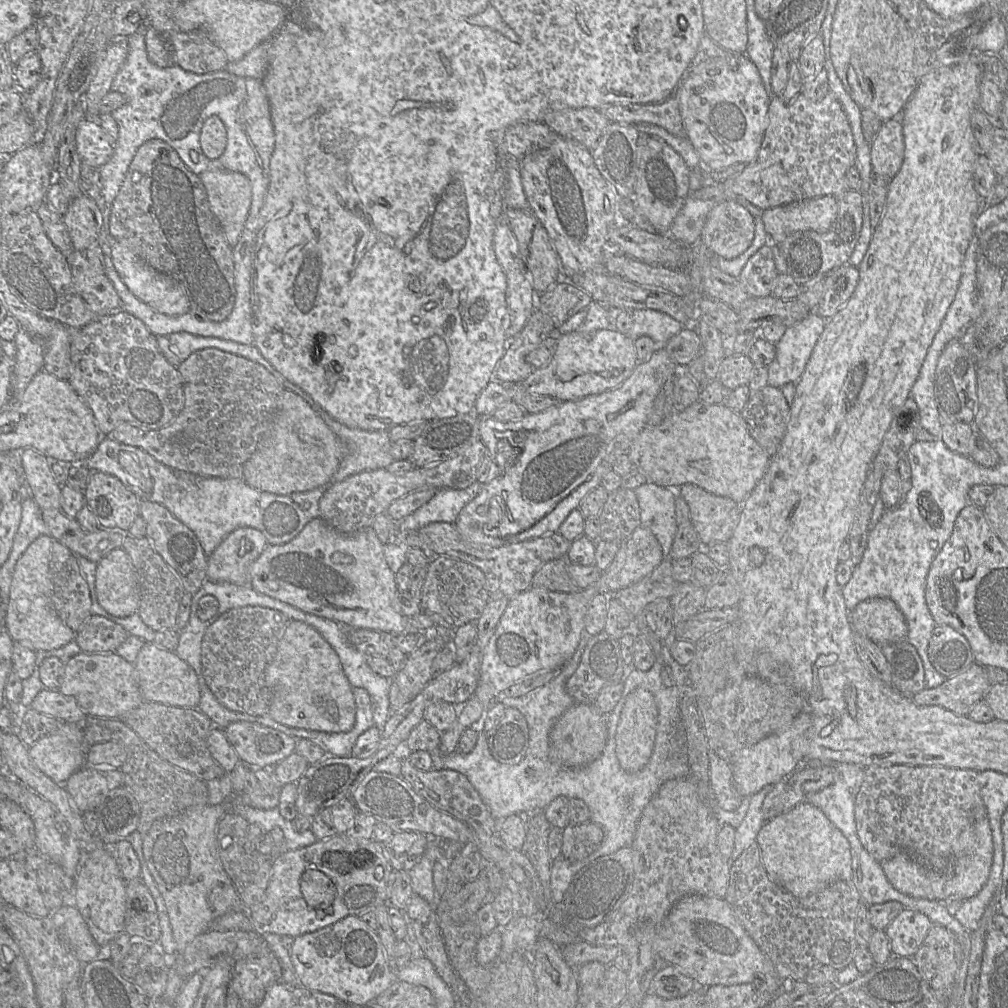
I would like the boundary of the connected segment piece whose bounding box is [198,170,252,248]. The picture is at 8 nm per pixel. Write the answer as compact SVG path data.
M209 170L198 176L206 189L211 210L219 220L229 246L234 248L239 241L250 210L251 183L244 174L228 170Z

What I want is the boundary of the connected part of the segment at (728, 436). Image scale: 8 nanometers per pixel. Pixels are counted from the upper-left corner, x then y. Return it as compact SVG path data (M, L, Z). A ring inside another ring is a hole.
M700 399L682 412L671 413L661 424L646 426L632 443L628 455L633 465L647 478L647 483L679 489L684 484L694 484L715 495L730 497L740 505L765 474L770 458L750 435L740 412L723 403L708 404Z

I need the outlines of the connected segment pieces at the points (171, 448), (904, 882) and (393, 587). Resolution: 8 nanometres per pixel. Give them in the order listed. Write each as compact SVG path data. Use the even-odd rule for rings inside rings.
M217 348L193 352L177 368L183 381L185 402L182 411L170 424L158 430L143 430L122 422L106 437L140 448L174 470L190 472L200 477L243 478L243 466L254 453L285 389L261 364Z
M985 814L984 817L976 817L953 842L946 869L932 870L924 867L907 853L899 853L880 864L890 884L905 895L942 903L950 900L964 901L980 892L988 880L993 852L992 832L988 815Z
M321 517L308 522L291 541L267 545L249 569L250 586L257 592L286 602L304 612L334 620L354 629L373 629L399 635L422 632L411 625L409 617L397 612L393 601L398 592L395 574L389 568L374 529L370 526L344 534L328 525Z

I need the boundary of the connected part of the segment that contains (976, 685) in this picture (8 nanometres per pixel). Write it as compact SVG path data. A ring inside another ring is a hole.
M972 663L941 685L909 696L919 706L941 706L958 716L967 716L973 705L983 700L990 686L985 666Z

